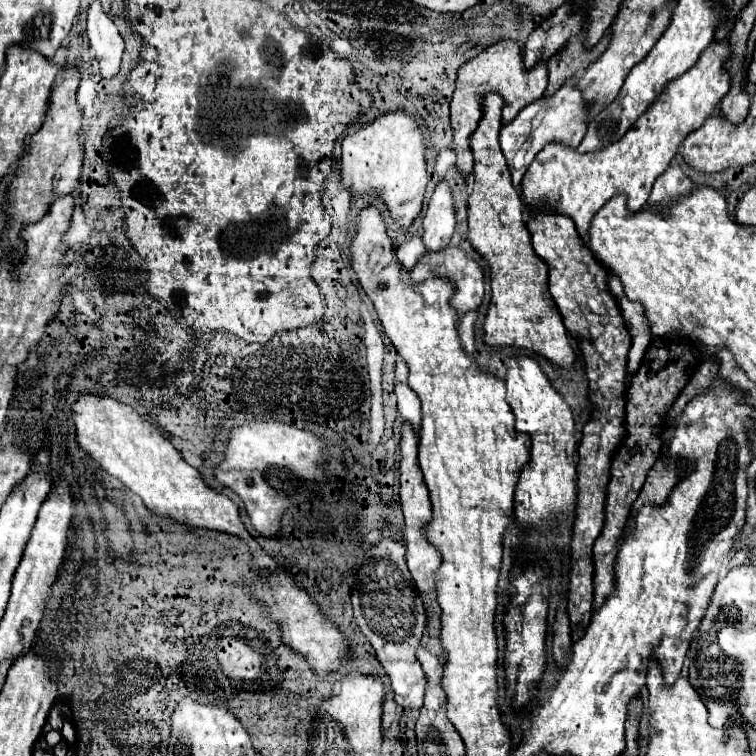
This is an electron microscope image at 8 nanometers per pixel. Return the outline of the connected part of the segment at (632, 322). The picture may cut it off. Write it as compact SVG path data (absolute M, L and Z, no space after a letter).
M609 273L609 291L617 297L619 301L619 307L621 307L621 315L627 323L627 329L633 337L633 345L631 345L631 351L629 351L629 373L635 373L641 359L643 359L643 353L651 341L651 331L649 331L649 323L645 319L645 313L643 313L643 305L641 303L633 303L629 299L625 299L623 295L623 287L621 287L621 281Z

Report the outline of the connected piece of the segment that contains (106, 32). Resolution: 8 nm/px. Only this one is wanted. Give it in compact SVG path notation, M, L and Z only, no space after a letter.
M91 1L87 11L87 37L91 47L95 49L95 57L101 67L101 75L105 79L117 75L121 65L121 53L125 49L123 39L113 25L113 21L107 17L99 1Z

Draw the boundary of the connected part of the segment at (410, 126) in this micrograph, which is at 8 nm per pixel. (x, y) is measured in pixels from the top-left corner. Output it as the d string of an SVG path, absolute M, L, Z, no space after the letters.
M389 111L373 119L373 123L361 125L359 131L345 135L343 157L341 157L341 177L351 195L377 193L387 205L391 217L397 219L401 229L407 229L421 211L425 187L429 181L425 165L425 145L427 129L417 123L417 119L405 111Z

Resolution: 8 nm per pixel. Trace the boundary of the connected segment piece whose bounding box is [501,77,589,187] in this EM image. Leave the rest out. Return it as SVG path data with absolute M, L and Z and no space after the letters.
M571 77L553 95L549 95L549 97L545 95L545 97L533 101L531 105L523 107L511 123L503 125L501 149L503 149L503 155L507 159L509 171L513 175L513 185L517 187L521 183L533 157L543 149L543 143L561 141L561 143L567 143L571 147L577 147L587 133L587 125L589 125L587 117L589 117L589 105L577 87L577 77Z

